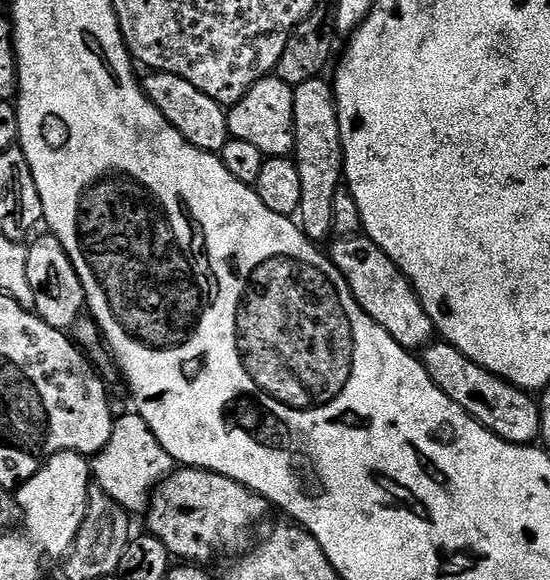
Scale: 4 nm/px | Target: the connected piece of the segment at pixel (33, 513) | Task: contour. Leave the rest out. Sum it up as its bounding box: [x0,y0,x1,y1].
[18,453,93,558]

